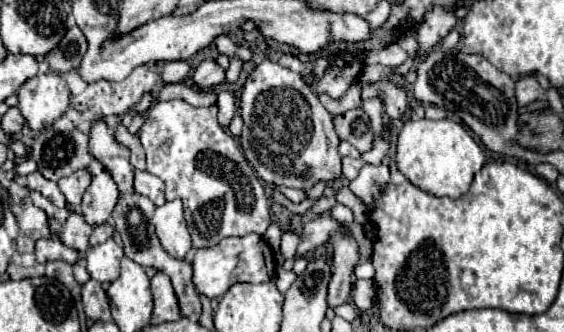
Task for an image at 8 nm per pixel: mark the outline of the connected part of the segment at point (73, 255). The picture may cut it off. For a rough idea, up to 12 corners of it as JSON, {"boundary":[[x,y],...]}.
{"boundary":[[37,240],[35,258],[41,264],[65,260],[75,264],[81,254],[61,240]]}

